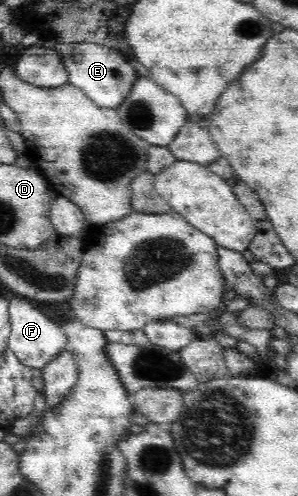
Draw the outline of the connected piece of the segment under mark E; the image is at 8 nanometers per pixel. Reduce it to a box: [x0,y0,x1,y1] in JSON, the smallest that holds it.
[58,41,140,108]

